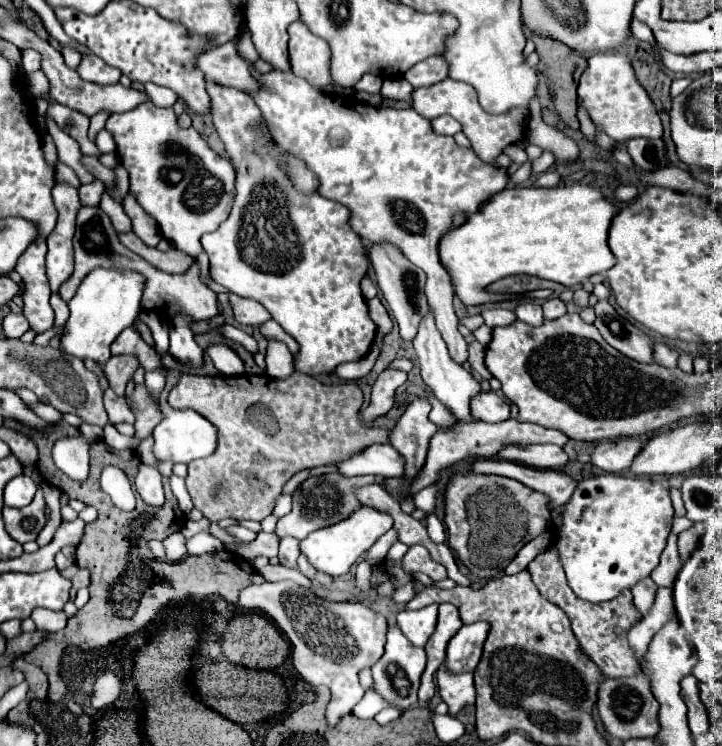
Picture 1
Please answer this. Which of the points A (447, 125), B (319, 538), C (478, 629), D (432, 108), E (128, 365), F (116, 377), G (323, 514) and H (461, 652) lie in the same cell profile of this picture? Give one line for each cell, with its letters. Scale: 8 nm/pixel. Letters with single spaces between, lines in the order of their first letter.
A
B
C H
D
E F
G

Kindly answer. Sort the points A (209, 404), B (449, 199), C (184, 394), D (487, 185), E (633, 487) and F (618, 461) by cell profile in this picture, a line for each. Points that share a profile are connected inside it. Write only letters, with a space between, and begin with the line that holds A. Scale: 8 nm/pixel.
A C
B D
E
F

